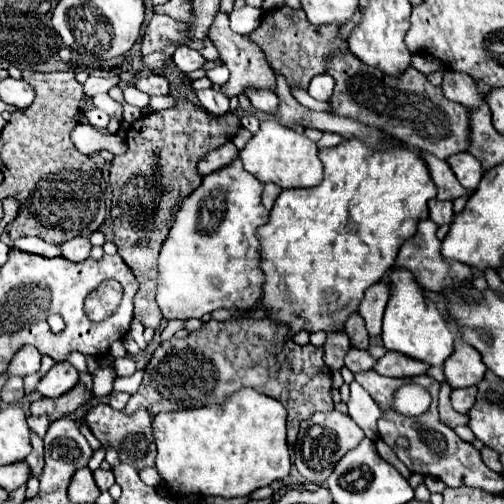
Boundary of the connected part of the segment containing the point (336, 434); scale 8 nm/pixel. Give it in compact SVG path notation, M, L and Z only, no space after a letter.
M337 410L317 412L311 418L303 420L303 424L299 428L299 436L297 436L297 442L295 442L295 448L293 448L295 450L295 466L305 480L325 482L331 476L335 464L351 448L355 448L363 438L365 438L363 430L347 414L341 414Z

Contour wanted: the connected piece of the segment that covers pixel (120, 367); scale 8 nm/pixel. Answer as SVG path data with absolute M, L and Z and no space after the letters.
M131 356L127 358L115 358L115 370L117 376L131 376L135 372L135 362Z

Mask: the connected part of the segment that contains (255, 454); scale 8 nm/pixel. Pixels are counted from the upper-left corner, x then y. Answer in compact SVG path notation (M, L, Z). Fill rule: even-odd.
M243 388L221 406L161 412L153 418L153 436L157 446L155 468L173 490L183 494L221 496L221 498L249 496L257 488L267 486L273 480L285 478L291 470L289 446L285 440L285 418L287 412L277 400L249 388Z

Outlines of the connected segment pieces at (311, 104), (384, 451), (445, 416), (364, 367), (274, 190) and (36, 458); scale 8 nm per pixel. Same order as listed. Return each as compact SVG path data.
M293 90L293 96L303 104L303 106L307 106L307 108L311 108L311 110L325 110L325 112L329 112L331 110L331 102L317 102L317 100L313 100L311 96L309 96L307 90Z
M379 438L379 440L375 440L375 444L377 444L377 452L381 454L381 458L385 458L389 464L393 464L393 466L395 466L395 468L405 476L405 478L409 478L409 476L411 476L409 468L407 468L407 466L405 466L397 456L395 456L395 452L393 452L393 450L391 450L391 448L381 440L381 438Z
M441 384L441 392L439 392L439 414L441 414L441 422L447 424L447 426L451 426L451 428L455 428L459 424L467 424L469 416L467 414L459 414L459 412L453 410L449 394L451 394L451 386L449 384Z
M351 348L351 352L345 356L345 366L347 366L353 374L371 370L371 368L375 366L375 362L377 362L377 360L375 360L367 350L355 350L355 348Z
M267 182L267 184L265 184L265 190L263 190L263 206L265 206L267 210L271 210L271 208L273 208L273 202L277 200L279 194L281 194L281 188L275 186L275 184L271 184L271 182Z
M31 432L31 440L33 440L33 452L25 458L25 462L31 466L33 476L39 476L39 472L43 470L43 440Z

